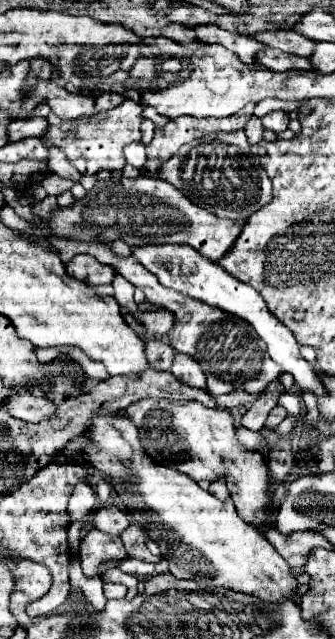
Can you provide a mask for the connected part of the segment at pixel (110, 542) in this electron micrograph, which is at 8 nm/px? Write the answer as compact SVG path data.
M92 529L86 533L86 537L80 543L80 561L82 561L82 571L88 577L96 575L96 569L100 563L110 561L110 559L126 559L124 545L120 537L112 537L106 533L100 533L98 529Z

